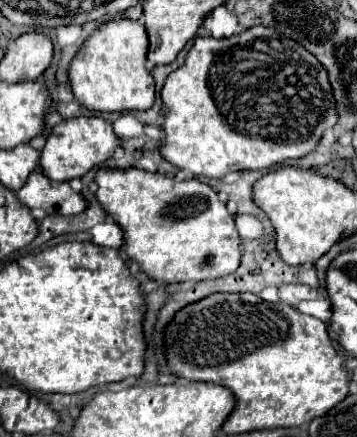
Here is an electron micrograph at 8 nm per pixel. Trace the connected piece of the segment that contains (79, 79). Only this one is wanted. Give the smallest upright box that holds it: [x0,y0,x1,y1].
[68,19,156,111]

